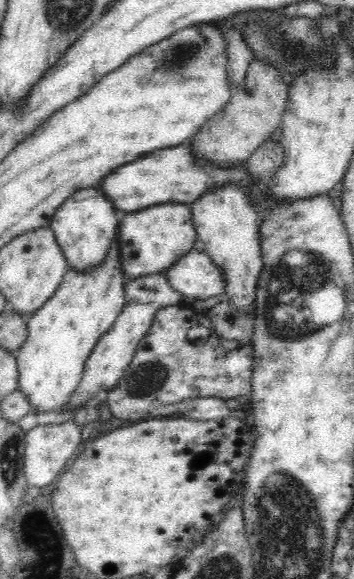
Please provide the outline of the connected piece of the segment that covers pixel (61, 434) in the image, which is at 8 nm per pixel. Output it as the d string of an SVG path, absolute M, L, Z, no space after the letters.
M73 420L63 424L37 425L25 434L25 475L29 485L47 486L54 482L63 469L69 464L67 461L75 454L79 446L81 429Z

